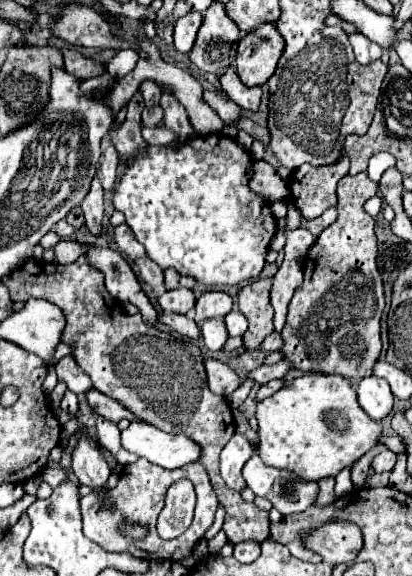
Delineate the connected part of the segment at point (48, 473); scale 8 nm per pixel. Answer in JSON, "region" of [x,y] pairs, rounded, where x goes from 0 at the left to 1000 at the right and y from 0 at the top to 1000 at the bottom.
{"region":[[[109,813],[102,819],[102,826],[109,837],[114,837],[126,847],[146,842],[163,830],[160,821],[148,813]]]}

